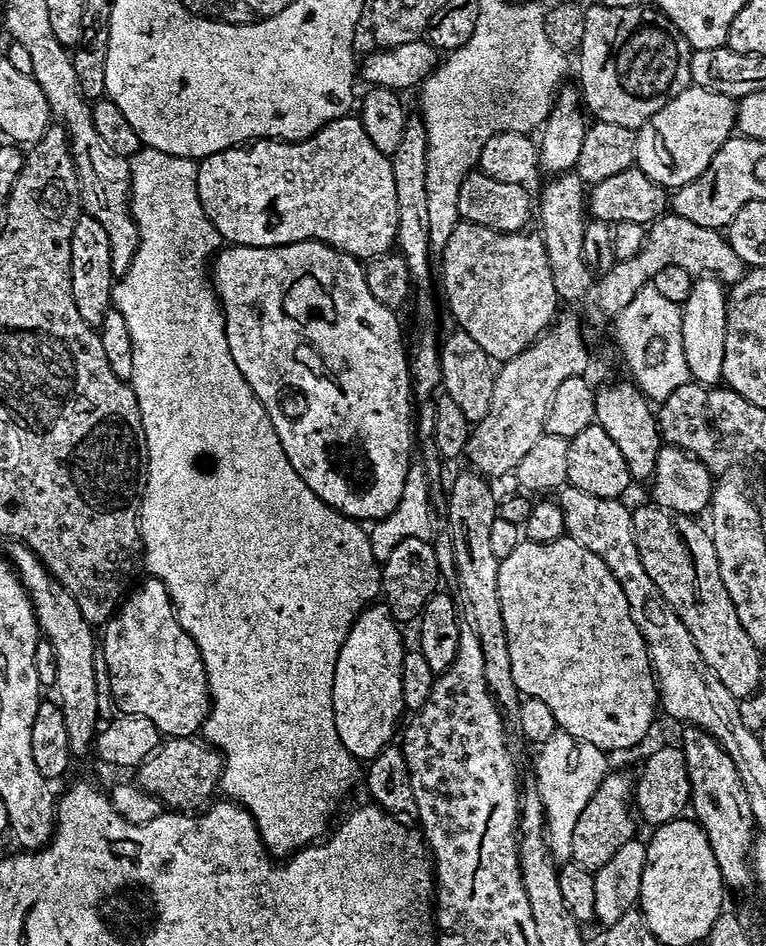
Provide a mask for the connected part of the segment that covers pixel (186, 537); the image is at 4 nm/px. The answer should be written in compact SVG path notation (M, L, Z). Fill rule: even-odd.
M142 146L128 160L130 166L130 194L132 195L132 217L138 226L138 250L134 254L134 258L130 262L130 266L124 271L123 276L119 277L112 285L112 302L111 307L117 308L122 314L122 318L126 318L126 326L130 330L130 342L134 346L134 370L132 371L132 379L130 381L134 394L138 398L138 410L142 418L142 447L146 453L146 471L144 473L144 482L140 493L140 547L142 549L142 564L146 569L147 575L153 580L161 580L166 586L166 590L172 599L172 605L176 611L178 622L182 626L182 630L186 630L186 634L190 636L194 642L194 646L198 648L206 670L206 678L208 679L208 694L210 697L210 707L208 716L204 720L202 736L207 743L223 757L224 768L220 771L219 791L225 797L231 798L239 803L240 807L252 816L256 821L256 828L260 831L265 848L273 853L284 852L283 854L291 854L297 848L303 848L309 842L315 841L321 835L320 827L324 824L324 815L343 798L348 792L348 787L352 784L352 775L358 767L357 761L346 750L346 746L342 746L342 742L332 744L332 731L336 728L334 722L334 712L324 712L324 680L334 680L334 666L338 662L338 650L342 650L342 642L346 642L346 634L350 630L350 626L358 618L358 614L362 609L367 608L381 595L380 591L380 569L382 562L386 558L390 558L391 551L394 546L398 546L398 542L403 542L405 538L422 538L423 540L432 540L434 531L432 532L432 500L428 497L428 479L429 473L423 467L409 467L406 474L406 482L402 482L402 498L398 498L398 506L394 506L394 510L390 510L390 514L386 514L381 520L375 521L371 525L372 533L367 536L364 533L365 525L359 520L352 520L348 516L343 516L338 510L334 510L330 506L326 506L326 502L322 502L322 498L318 498L318 494L314 494L314 490L310 490L310 486L306 486L306 482L302 482L302 478L298 478L298 470L294 470L294 466L290 466L290 458L286 458L286 454L282 450L282 442L278 442L278 434L274 430L274 426L270 422L270 418L266 414L266 410L262 406L260 399L254 394L254 390L250 390L250 386L246 382L246 378L242 378L242 370L238 370L238 366L234 366L234 358L230 358L230 346L226 342L226 330L224 329L224 314L220 310L220 302L216 295L216 289L212 287L210 279L210 261L215 257L216 253L222 247L222 241L218 230L214 226L214 222L210 222L210 218L206 218L206 210L202 210L202 202L198 198L198 170L196 169L197 161L188 160L184 156L171 156L157 148ZM308 796L320 796L312 804L312 813L305 818L304 824L300 824L300 819L304 816L304 811L308 808Z

